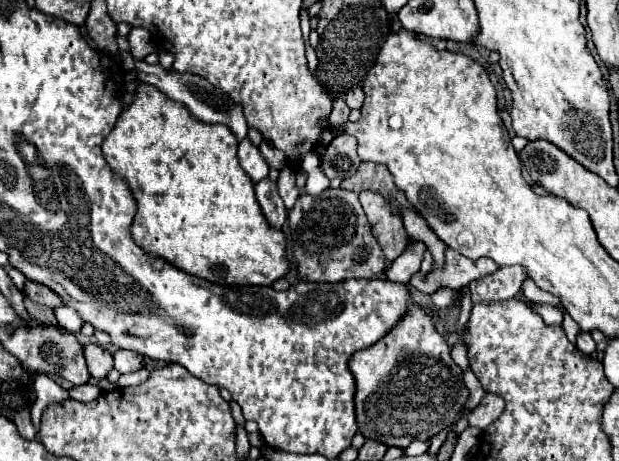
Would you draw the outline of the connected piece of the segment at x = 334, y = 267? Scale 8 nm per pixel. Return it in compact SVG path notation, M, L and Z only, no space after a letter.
M325 189L321 195L301 195L289 211L291 251L299 281L339 283L347 279L373 279L383 273L385 257L371 237L371 225L359 197L343 189Z

